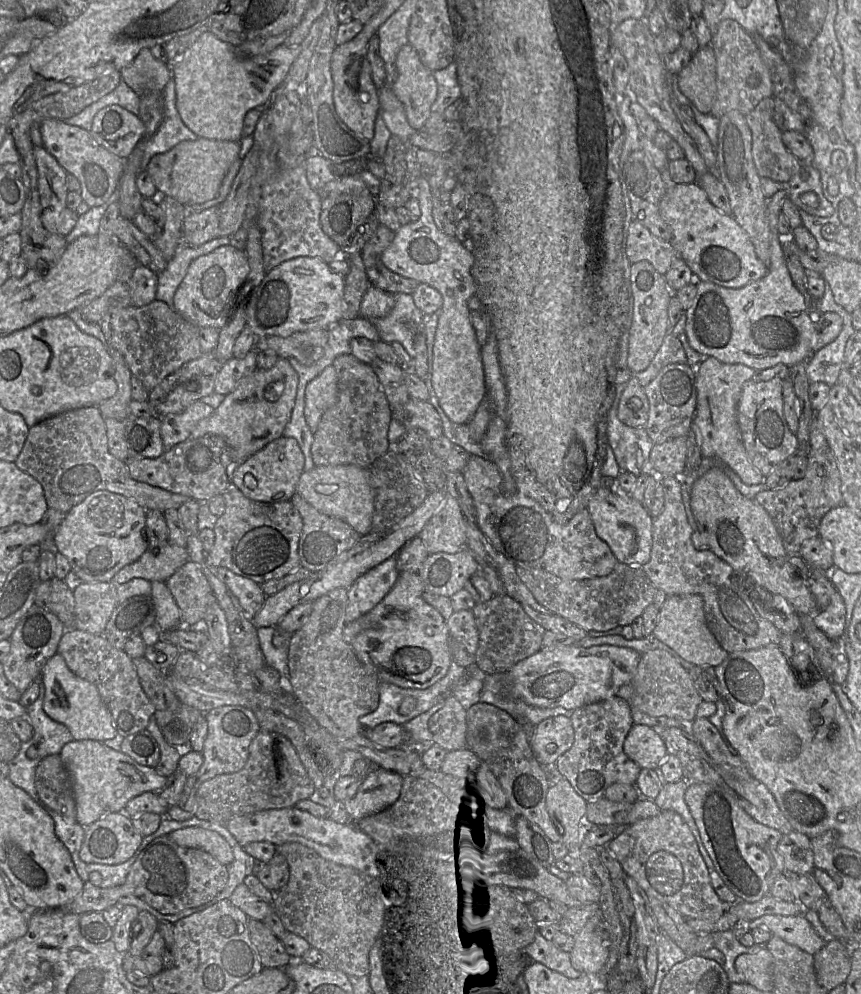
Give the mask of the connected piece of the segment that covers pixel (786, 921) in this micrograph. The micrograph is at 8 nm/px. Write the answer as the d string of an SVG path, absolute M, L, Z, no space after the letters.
M803 914L793 916L765 915L748 922L748 929L765 928L787 943L815 955L825 945L824 941Z

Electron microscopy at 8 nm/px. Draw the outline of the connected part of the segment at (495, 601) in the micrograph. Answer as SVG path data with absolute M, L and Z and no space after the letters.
M507 593L495 595L487 602L477 603L472 612L479 633L476 665L486 675L507 673L515 664L542 649L542 636L545 630Z

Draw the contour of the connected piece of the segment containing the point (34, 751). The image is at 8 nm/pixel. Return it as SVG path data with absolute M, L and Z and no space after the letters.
M41 682L40 691L37 699L33 704L27 707L26 719L33 727L33 736L28 742L22 742L18 754L8 762L9 779L17 787L23 789L34 801L39 805L43 804L35 787L35 771L39 763L49 755L59 754L62 748L69 742L73 741L73 737L68 728L51 718L49 718L43 710L45 689Z

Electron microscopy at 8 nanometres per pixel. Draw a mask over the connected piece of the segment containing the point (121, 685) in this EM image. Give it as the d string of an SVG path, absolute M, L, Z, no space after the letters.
M69 628L60 639L57 653L64 658L72 673L95 686L103 703L112 715L114 726L119 735L128 738L139 732L148 731L148 725L151 718L154 717L156 709L143 691L132 659L125 651L115 649L103 635Z

